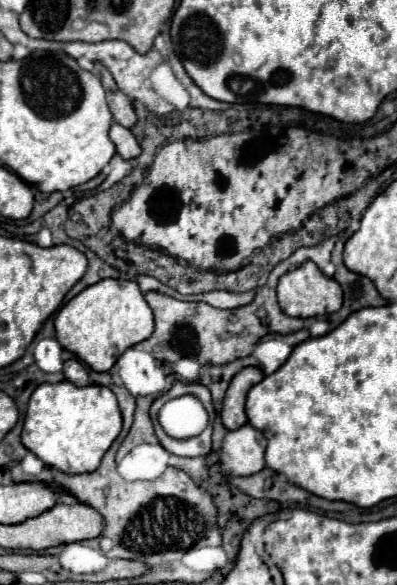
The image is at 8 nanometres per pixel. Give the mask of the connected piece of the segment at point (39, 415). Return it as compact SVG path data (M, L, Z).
M64 380L58 384L40 384L30 396L22 444L50 468L58 468L66 474L88 474L100 466L102 456L120 430L122 414L112 390L96 384L78 388Z

